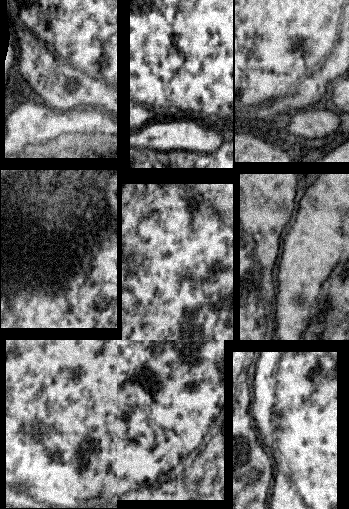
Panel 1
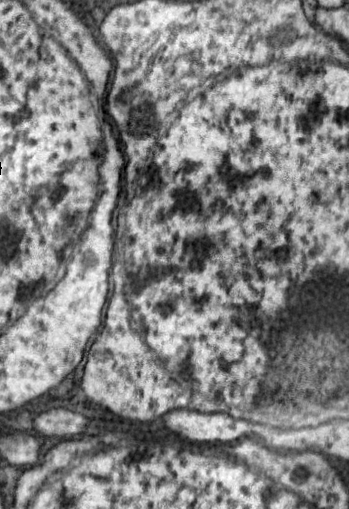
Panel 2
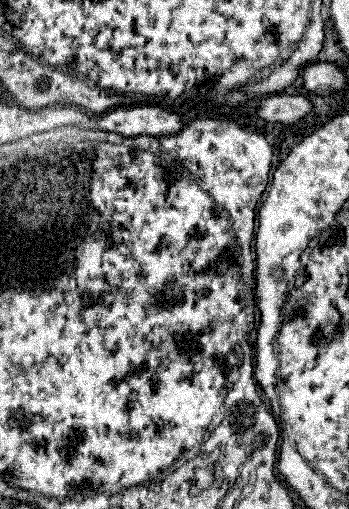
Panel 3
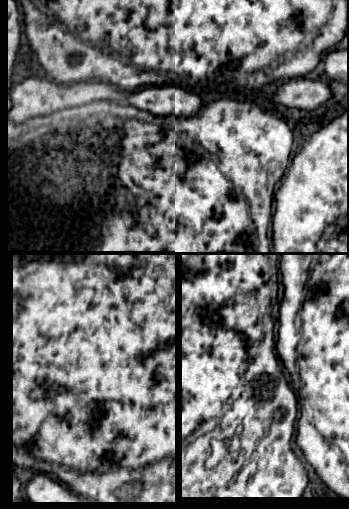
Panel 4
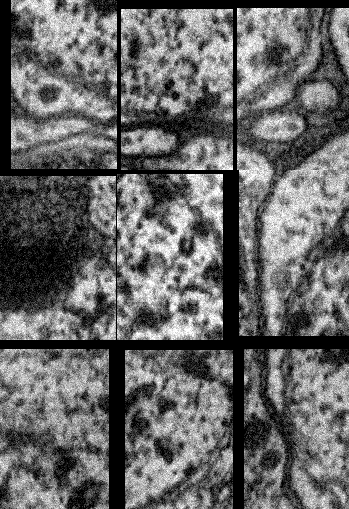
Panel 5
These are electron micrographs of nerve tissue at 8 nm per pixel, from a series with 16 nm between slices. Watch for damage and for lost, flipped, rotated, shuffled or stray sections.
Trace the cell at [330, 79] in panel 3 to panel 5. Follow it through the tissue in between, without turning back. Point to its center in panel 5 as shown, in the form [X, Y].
[322, 98]

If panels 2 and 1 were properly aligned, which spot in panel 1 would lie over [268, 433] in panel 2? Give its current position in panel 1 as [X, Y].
[106, 124]

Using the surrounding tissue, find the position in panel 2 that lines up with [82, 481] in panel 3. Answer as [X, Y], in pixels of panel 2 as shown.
[306, 76]

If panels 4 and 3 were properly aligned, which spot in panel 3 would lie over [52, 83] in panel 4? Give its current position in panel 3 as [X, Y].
[20, 108]

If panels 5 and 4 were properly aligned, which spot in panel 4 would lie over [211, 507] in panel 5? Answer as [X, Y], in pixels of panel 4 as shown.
[222, 457]

